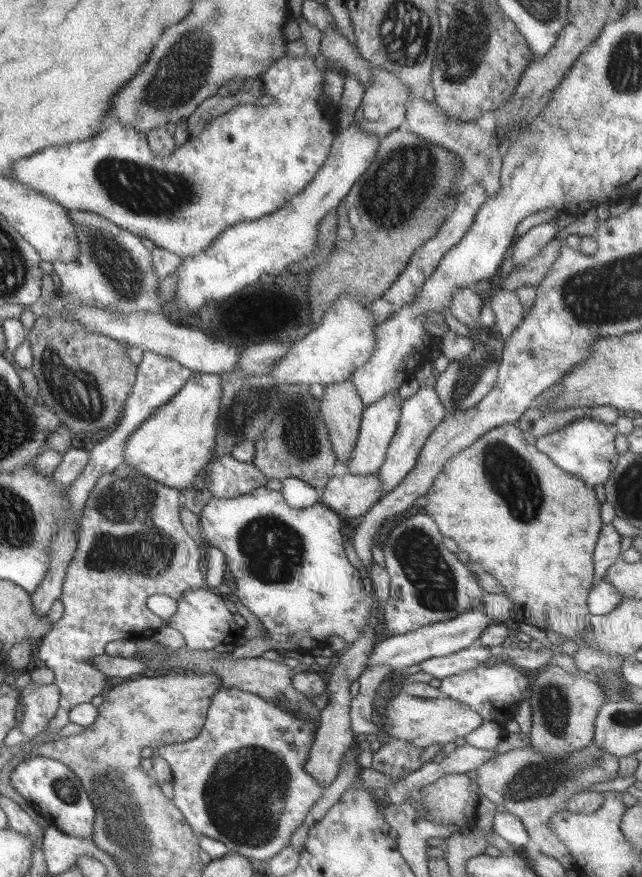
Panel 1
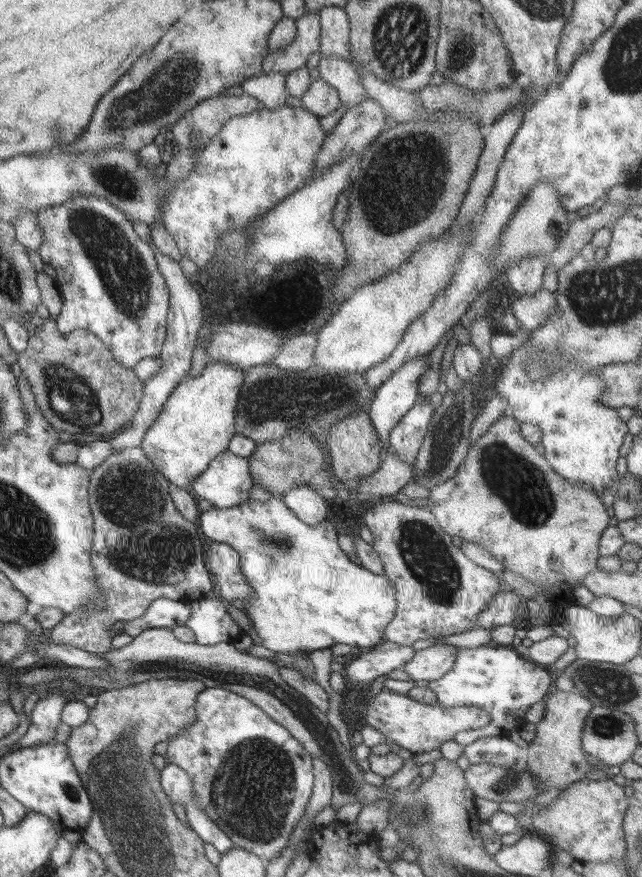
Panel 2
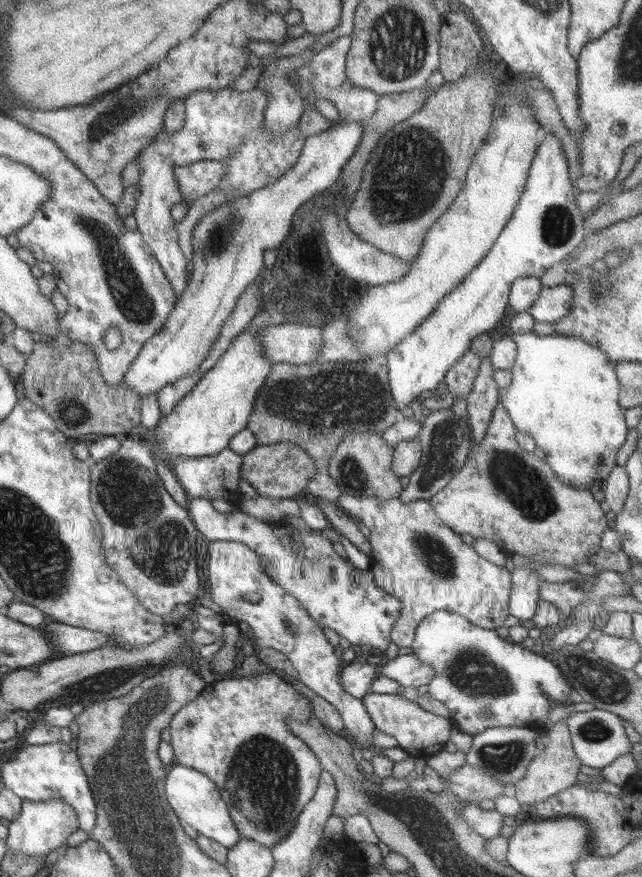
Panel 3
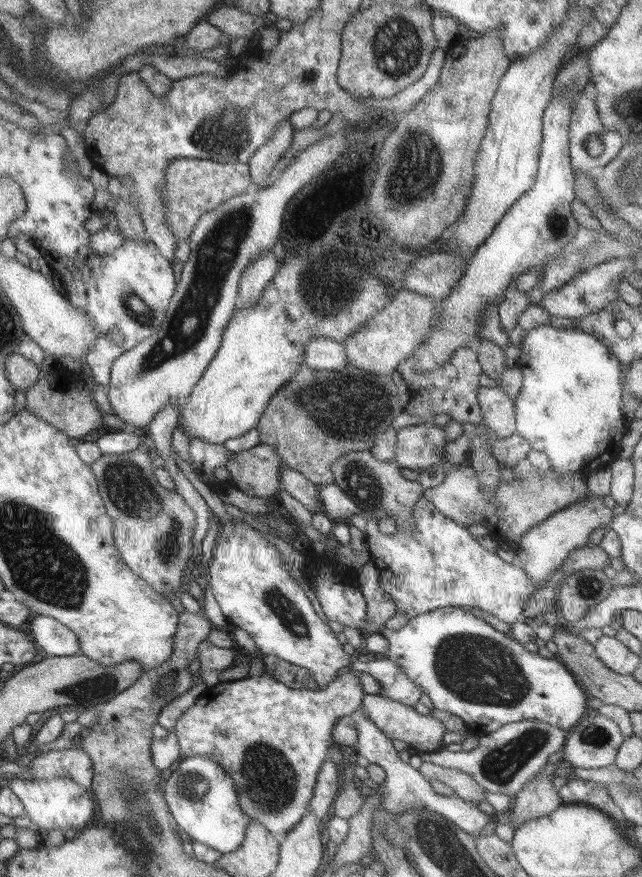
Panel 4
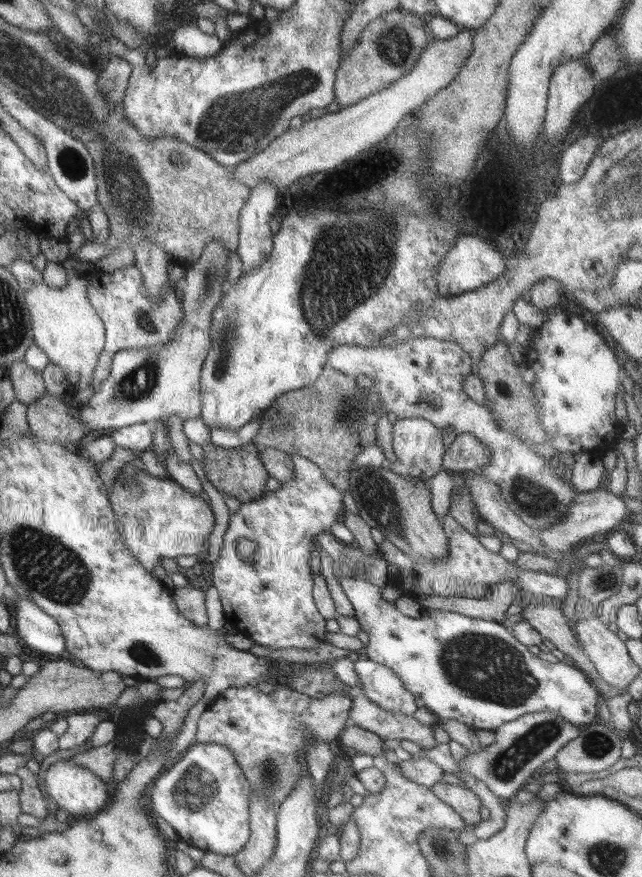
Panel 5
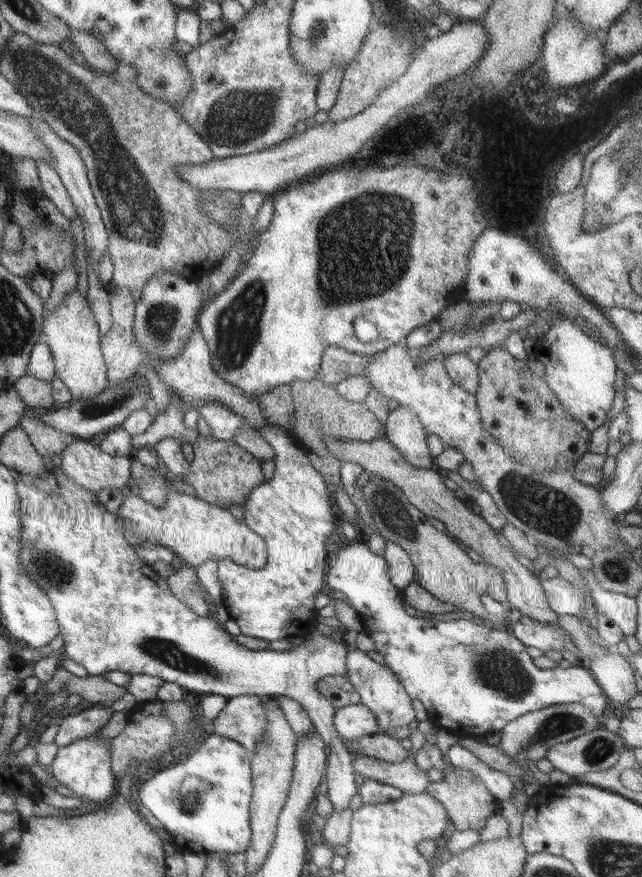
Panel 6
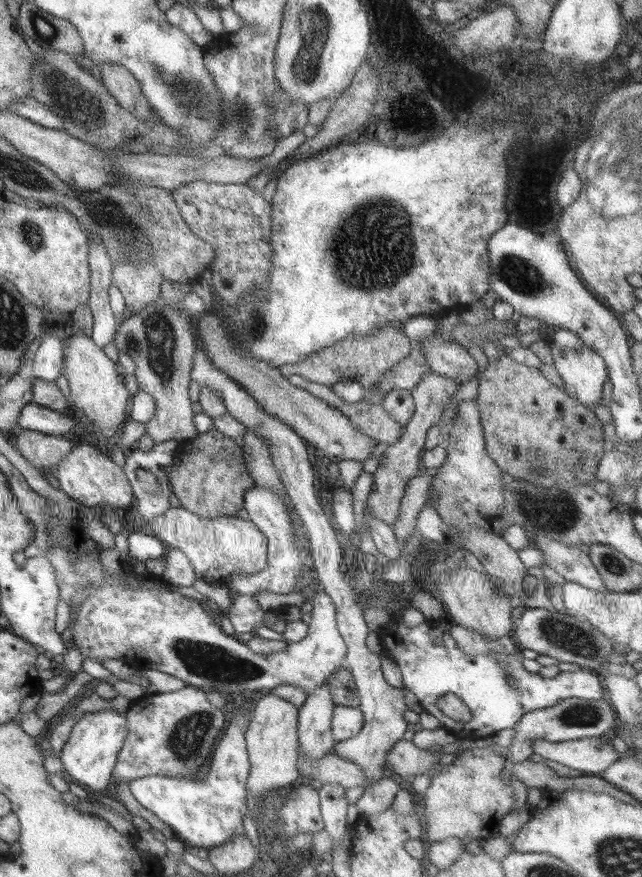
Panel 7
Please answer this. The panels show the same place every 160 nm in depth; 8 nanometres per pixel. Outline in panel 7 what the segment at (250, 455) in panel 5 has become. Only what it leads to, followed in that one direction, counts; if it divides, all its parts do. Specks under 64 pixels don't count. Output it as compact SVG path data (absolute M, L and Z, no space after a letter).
M213 428L205 433L198 433L193 439L178 446L168 477L171 492L188 512L200 518L218 518L234 516L243 508L244 494L256 488L256 483L248 473L243 449L236 443L233 438Z

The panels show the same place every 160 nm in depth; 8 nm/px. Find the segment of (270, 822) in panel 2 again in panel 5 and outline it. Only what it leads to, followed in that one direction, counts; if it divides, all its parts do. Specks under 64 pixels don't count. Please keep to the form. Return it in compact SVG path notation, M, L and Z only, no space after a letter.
M274 683L274 693L265 694L257 686L229 688L219 694L214 702L204 707L197 722L196 743L208 741L223 744L236 757L242 772L251 784L252 793L268 797L275 804L277 814L281 802L288 796L299 779L298 754L305 755L305 746L314 739L322 739L329 744L348 725L349 710L355 692L333 692L322 698L312 698L298 692L286 684Z

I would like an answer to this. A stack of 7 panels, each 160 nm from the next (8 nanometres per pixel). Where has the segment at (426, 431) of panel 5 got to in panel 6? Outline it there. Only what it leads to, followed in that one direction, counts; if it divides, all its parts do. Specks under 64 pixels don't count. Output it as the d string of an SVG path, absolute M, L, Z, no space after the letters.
M398 406L386 420L386 436L415 467L436 468L435 459L428 450L428 436L419 418L406 406Z

